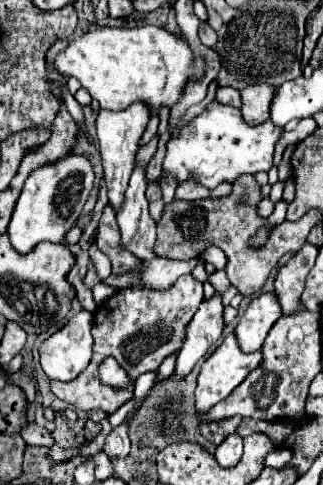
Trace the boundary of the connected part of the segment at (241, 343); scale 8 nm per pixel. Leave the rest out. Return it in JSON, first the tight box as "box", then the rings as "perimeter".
{"box":[234,292,282,354],"perimeter":[[[272,292],[252,298],[248,310],[234,328],[238,348],[246,354],[260,350],[266,334],[270,332],[270,326],[274,326],[280,316],[282,312],[278,310],[278,300]]]}

